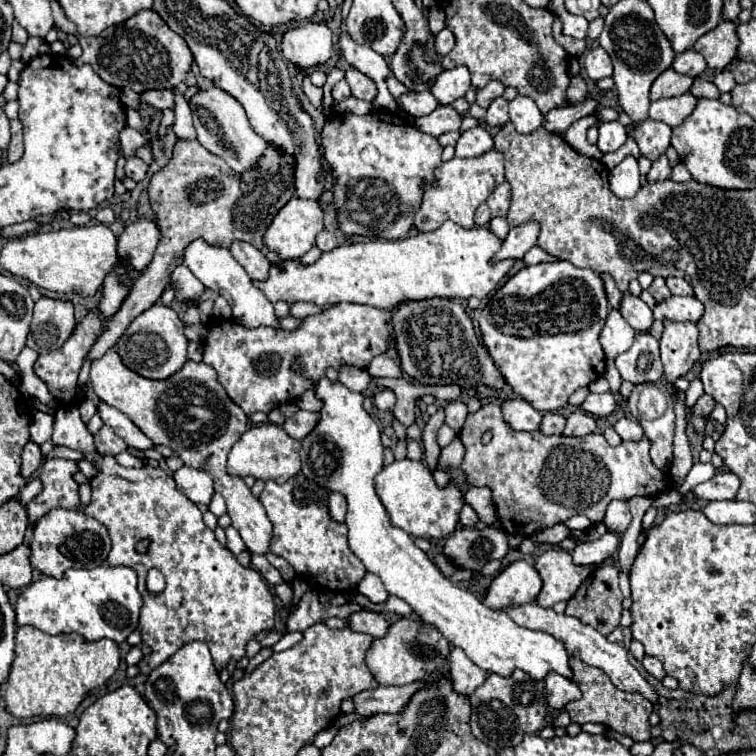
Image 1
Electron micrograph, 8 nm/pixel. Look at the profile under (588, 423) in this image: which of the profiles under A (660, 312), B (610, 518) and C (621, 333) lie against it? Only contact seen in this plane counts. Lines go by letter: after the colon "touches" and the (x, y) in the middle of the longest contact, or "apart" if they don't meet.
A: apart
B: apart
C: apart

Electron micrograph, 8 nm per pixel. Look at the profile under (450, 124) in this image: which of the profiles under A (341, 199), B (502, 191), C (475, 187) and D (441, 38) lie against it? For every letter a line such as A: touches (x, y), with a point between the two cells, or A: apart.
A: touches (422, 130)
B: apart
C: apart
D: apart

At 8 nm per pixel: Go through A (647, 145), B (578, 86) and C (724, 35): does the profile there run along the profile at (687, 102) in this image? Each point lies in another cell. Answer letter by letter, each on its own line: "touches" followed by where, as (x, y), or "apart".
A: touches (661, 121)
B: apart
C: apart

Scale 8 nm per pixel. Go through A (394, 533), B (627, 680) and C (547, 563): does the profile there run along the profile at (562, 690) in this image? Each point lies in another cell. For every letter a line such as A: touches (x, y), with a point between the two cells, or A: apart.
A: touches (558, 674)
B: apart
C: apart

